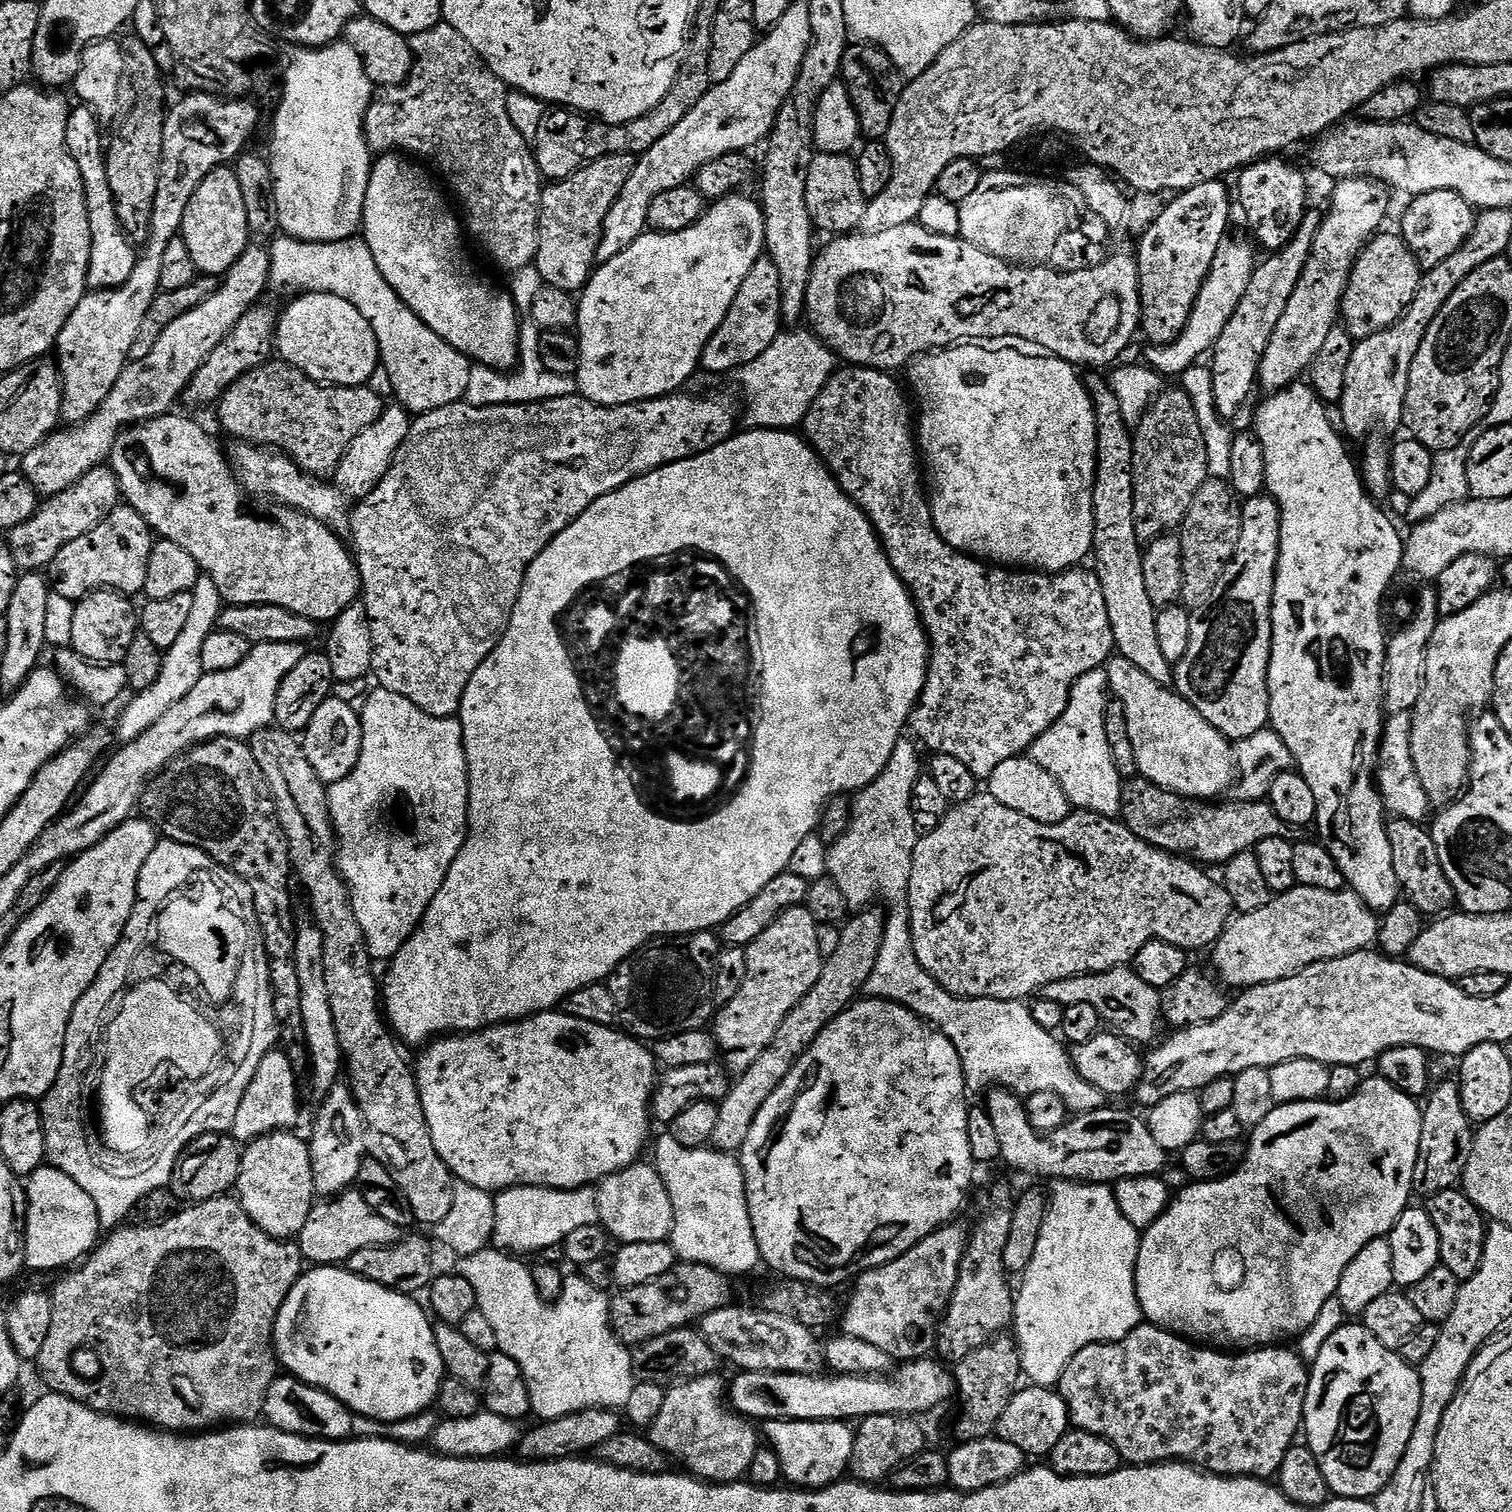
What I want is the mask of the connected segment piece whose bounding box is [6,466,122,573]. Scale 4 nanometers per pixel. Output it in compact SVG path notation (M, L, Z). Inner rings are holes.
M108 466L90 470L78 478L74 486L62 490L62 494L47 497L25 524L14 526L7 533L6 543L17 569L25 573L47 569L62 546L74 542L74 538L82 538L82 534L90 534L90 530L102 523L121 500L120 482Z

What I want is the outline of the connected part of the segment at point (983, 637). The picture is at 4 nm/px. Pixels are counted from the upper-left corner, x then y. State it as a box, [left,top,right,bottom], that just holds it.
[802,367,1116,782]

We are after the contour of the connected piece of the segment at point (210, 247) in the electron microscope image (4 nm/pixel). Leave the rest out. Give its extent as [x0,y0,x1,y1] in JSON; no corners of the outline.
[180,167,250,278]

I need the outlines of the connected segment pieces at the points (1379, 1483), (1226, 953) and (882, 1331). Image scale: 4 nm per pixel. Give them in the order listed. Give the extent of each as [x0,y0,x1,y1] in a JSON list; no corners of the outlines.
[[1303,1322,1422,1501],[1210,886,1377,990],[838,1222,970,1362]]

